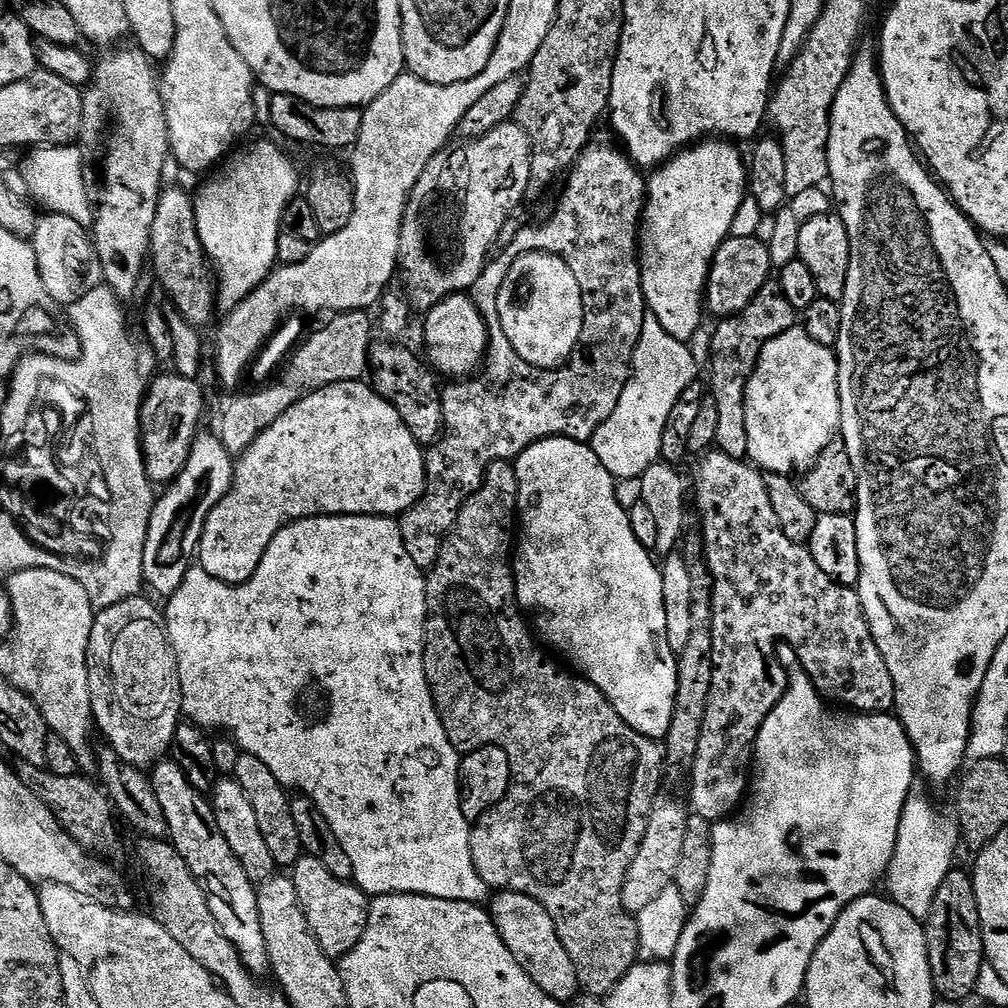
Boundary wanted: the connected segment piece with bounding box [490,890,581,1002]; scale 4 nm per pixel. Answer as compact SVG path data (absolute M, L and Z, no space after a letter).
M507 890L497 892L500 893L497 896L495 893L490 900L490 917L510 954L514 954L522 970L526 970L526 974L530 974L530 978L550 994L550 998L561 1002L574 999L576 992L581 991L578 974L574 970L574 962L570 962L570 954L566 954L566 946L562 946L562 938L558 938L554 918L550 918L544 907L526 894Z

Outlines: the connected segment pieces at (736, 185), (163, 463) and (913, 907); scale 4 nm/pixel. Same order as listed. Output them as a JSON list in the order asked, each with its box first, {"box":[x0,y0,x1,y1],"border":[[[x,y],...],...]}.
[{"box":[638,138,748,342],"border":[[[724,138],[702,140],[676,153],[647,177],[638,237],[640,281],[647,311],[662,322],[662,330],[666,330],[670,338],[685,342],[692,342],[695,338],[706,317],[706,289],[714,254],[733,235],[735,228],[732,227],[740,216],[744,200],[746,204],[748,169],[745,157],[740,157],[736,148],[739,147],[735,143]]]},{"box":[140,374,204,486],"border":[[[179,374],[171,375],[157,375],[149,383],[140,405],[140,446],[146,474],[156,486],[171,484],[184,469],[192,444],[202,428],[200,419],[204,416],[204,392],[199,383]]]},{"box":[886,790,961,922],"border":[[[919,790],[909,792],[908,801],[902,810],[902,822],[898,826],[898,842],[886,873],[886,896],[902,906],[906,914],[921,922],[927,921],[934,906],[934,896],[938,894],[938,886],[942,886],[946,874],[953,871],[956,844],[958,848],[961,843],[957,825],[949,820]]]}]

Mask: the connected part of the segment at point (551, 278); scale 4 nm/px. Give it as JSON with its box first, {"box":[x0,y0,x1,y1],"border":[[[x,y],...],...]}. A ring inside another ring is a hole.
{"box":[496,252,584,371],"border":[[[528,252],[526,255],[515,257],[508,267],[508,272],[496,294],[496,318],[502,326],[511,348],[523,361],[544,371],[555,371],[564,367],[576,351],[582,326],[584,325],[584,303],[582,302],[581,286],[574,277],[570,266],[563,258],[548,252]],[[527,284],[528,300],[518,300],[520,286]]]}

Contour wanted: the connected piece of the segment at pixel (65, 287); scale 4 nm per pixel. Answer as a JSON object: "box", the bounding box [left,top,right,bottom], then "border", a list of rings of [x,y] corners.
{"box":[30,213,103,306],"border":[[[45,213],[36,223],[30,243],[38,258],[40,287],[61,306],[71,306],[103,285],[101,262],[92,244],[91,233],[81,221],[68,215]]]}

